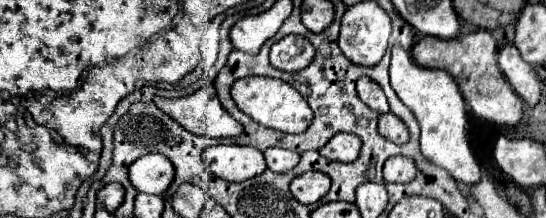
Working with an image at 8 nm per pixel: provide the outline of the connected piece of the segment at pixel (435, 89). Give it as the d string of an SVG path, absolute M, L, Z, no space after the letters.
M400 44L392 46L392 62L390 62L390 84L398 98L414 112L420 124L420 150L432 160L436 166L448 170L448 174L458 182L462 196L472 198L470 188L480 182L480 164L470 148L468 140L468 112L466 102L458 90L458 84L444 70L426 70L420 68L410 52L406 52Z

